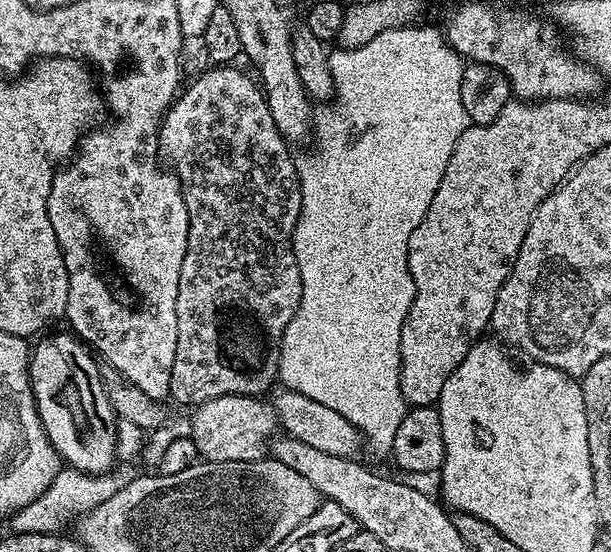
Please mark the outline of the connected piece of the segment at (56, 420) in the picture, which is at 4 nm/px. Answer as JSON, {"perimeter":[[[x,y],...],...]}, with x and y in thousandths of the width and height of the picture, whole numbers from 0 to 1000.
{"perimeter":[[[106,603],[64,611],[49,636],[49,701],[65,768],[110,846],[141,859],[185,853],[195,759],[177,732],[155,643],[119,603]]]}

